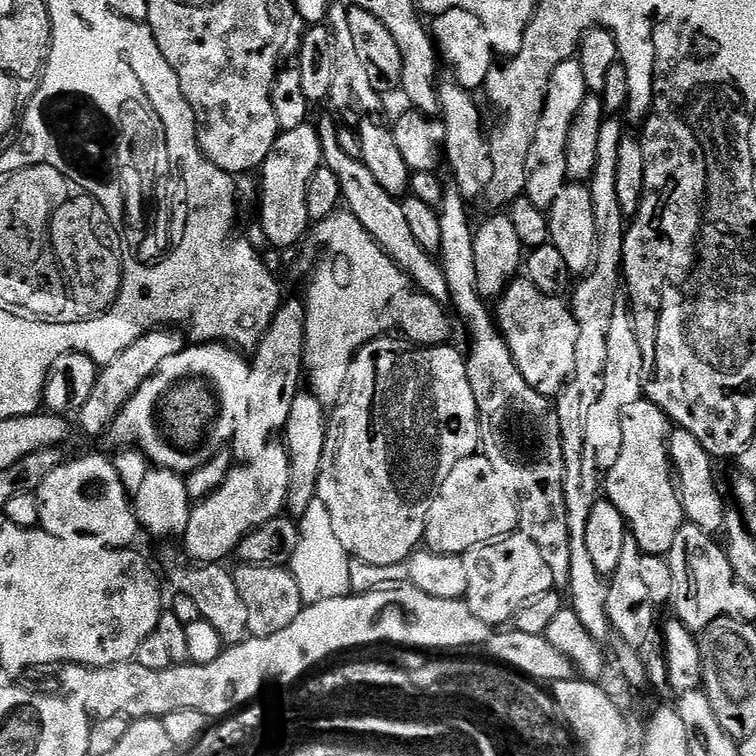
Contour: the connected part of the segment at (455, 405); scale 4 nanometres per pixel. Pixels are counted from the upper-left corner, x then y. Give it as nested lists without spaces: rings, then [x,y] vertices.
[[[373,338],[368,343],[362,345],[356,351],[356,355],[352,357],[350,366],[348,367],[348,377],[344,380],[344,395],[340,397],[338,403],[331,409],[330,415],[327,417],[328,421],[328,433],[326,434],[326,442],[324,443],[324,449],[322,450],[322,462],[320,463],[320,473],[316,479],[316,496],[324,503],[326,510],[330,514],[330,526],[334,526],[334,534],[338,536],[338,542],[342,542],[344,551],[348,553],[349,557],[355,558],[356,556],[360,560],[365,560],[368,564],[377,564],[380,568],[388,568],[395,560],[403,561],[405,558],[412,556],[413,552],[417,549],[417,546],[423,541],[424,538],[424,517],[426,501],[431,497],[434,489],[437,487],[438,481],[444,477],[452,467],[459,462],[462,458],[467,456],[477,455],[478,449],[481,447],[480,430],[479,430],[479,407],[476,405],[474,396],[474,390],[471,389],[470,382],[467,380],[467,366],[465,364],[465,357],[462,352],[456,348],[450,348],[451,346],[437,346],[437,347],[420,347],[419,344],[409,343],[404,338],[398,338],[398,340],[379,340],[379,338]]]

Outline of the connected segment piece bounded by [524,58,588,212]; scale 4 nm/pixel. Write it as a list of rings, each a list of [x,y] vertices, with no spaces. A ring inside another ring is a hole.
[[[576,58],[566,60],[556,66],[549,78],[543,110],[539,116],[525,160],[524,196],[538,207],[547,211],[554,198],[561,192],[567,181],[565,148],[573,118],[588,95],[583,70]]]

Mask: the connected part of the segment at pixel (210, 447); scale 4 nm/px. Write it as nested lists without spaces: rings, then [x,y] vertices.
[[[223,342],[191,346],[166,357],[125,402],[110,427],[111,434],[120,440],[136,439],[135,447],[157,469],[179,474],[202,468],[231,441],[230,422],[250,365],[235,347]]]

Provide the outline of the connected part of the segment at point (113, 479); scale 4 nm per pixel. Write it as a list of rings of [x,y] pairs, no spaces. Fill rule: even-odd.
[[[104,454],[65,459],[46,474],[34,495],[40,515],[39,527],[50,534],[65,532],[67,536],[89,536],[107,548],[126,548],[138,533],[130,493],[120,481],[113,461]],[[96,464],[102,468],[102,478],[94,478]]]

